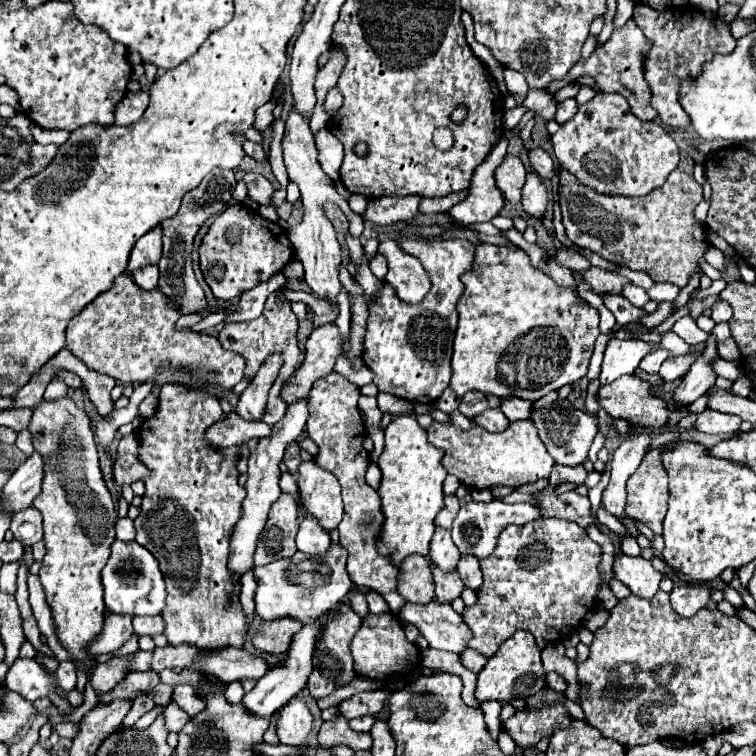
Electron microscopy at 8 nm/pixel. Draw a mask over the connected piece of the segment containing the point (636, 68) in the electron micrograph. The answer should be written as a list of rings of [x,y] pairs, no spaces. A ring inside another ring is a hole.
[[[628,20],[626,26],[614,30],[610,40],[604,46],[596,48],[590,58],[574,64],[572,70],[566,74],[566,78],[551,82],[546,89],[549,93],[555,94],[580,76],[592,76],[600,84],[602,92],[622,94],[628,100],[634,116],[638,116],[640,120],[654,120],[658,112],[650,106],[648,84],[644,84],[644,52],[646,50],[648,50],[648,42],[644,40],[644,34],[640,32],[640,28],[636,28],[636,24],[632,24],[632,20]]]

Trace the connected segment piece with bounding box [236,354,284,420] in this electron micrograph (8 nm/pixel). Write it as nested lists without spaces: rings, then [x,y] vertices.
[[[272,354],[264,360],[264,364],[256,372],[254,380],[240,394],[236,414],[240,414],[244,420],[260,420],[260,416],[264,414],[264,408],[266,408],[268,390],[274,384],[274,380],[278,378],[282,364],[284,364],[284,360],[280,354]]]

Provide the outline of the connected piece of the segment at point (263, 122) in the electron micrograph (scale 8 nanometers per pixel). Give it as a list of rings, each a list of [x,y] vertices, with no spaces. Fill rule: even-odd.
[[[276,88],[276,92],[274,92],[274,98],[266,104],[266,106],[260,106],[260,110],[256,110],[256,120],[254,120],[254,128],[258,130],[258,132],[264,132],[270,124],[272,124],[272,120],[274,120],[274,116],[272,116],[272,110],[274,110],[274,106],[276,106],[276,98],[282,94],[282,88]]]

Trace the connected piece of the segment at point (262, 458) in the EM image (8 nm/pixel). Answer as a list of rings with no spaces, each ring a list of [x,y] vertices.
[[[300,400],[300,404],[292,404],[292,408],[286,410],[284,418],[272,426],[272,434],[266,438],[260,438],[260,444],[256,448],[254,454],[250,454],[250,462],[248,462],[248,480],[246,480],[246,492],[248,496],[242,502],[242,516],[236,522],[236,528],[232,532],[232,548],[230,548],[230,558],[228,558],[228,568],[230,574],[238,580],[240,576],[244,576],[250,568],[252,568],[252,556],[256,552],[256,542],[260,532],[264,530],[264,524],[268,520],[268,512],[274,500],[278,500],[280,496],[280,486],[278,486],[278,478],[280,478],[280,468],[278,464],[282,462],[284,450],[290,442],[294,442],[304,426],[306,426],[306,418],[308,418],[308,402]]]

